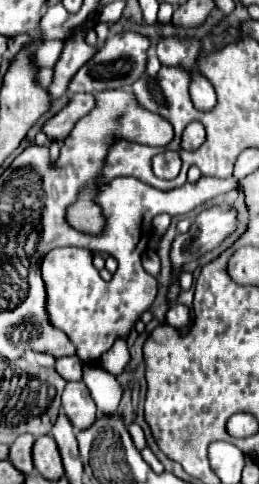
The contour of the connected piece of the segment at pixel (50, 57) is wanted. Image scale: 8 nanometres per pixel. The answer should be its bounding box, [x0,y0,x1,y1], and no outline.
[38,40,64,68]

